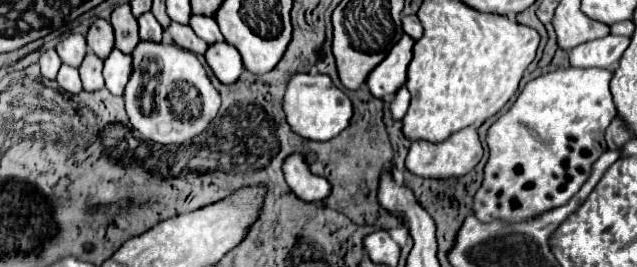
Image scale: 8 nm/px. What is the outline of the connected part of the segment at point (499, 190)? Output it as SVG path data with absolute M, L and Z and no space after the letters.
M557 69L529 81L519 93L513 107L501 115L487 131L489 159L483 173L483 183L473 195L473 215L491 223L501 219L505 223L523 223L539 217L551 209L565 205L589 179L593 163L607 151L605 129L615 117L609 81L613 73L609 69Z

